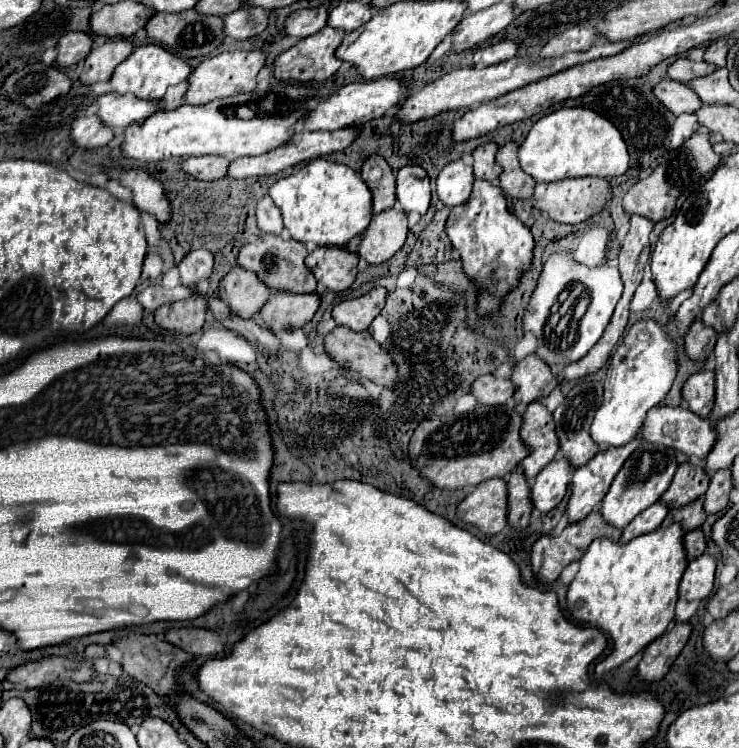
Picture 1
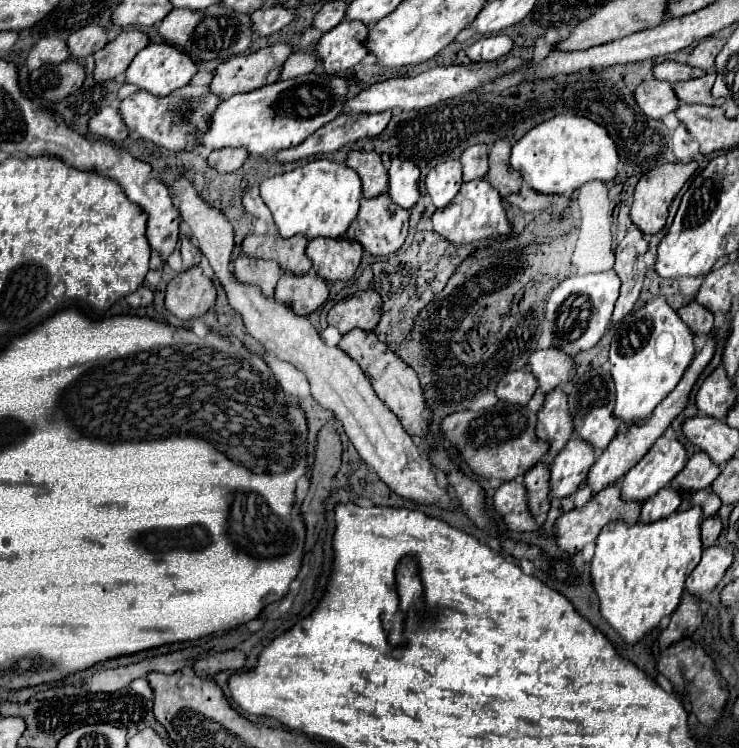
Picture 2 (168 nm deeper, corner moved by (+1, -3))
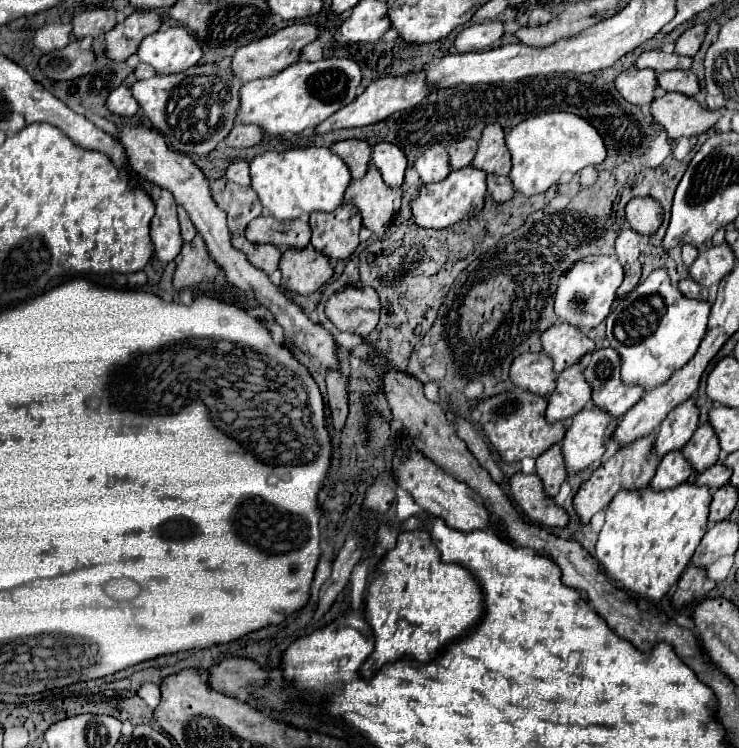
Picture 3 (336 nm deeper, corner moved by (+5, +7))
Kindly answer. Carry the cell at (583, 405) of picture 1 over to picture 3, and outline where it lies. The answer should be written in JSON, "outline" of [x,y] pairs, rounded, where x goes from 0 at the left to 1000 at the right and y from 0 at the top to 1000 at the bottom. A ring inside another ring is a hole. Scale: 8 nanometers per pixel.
{"outline":[[[831,465],[806,468],[793,479],[790,503],[801,516],[801,540],[831,553],[842,556],[853,548],[871,527],[871,519],[863,513],[844,513],[839,505],[839,473]]]}

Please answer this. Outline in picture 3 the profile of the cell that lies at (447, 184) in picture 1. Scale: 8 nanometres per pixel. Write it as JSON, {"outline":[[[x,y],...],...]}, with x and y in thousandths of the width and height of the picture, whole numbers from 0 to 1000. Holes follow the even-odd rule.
{"outline":[[[593,191],[582,195],[560,214],[560,225],[566,227],[574,246],[601,241],[609,233],[608,207],[604,198]]]}

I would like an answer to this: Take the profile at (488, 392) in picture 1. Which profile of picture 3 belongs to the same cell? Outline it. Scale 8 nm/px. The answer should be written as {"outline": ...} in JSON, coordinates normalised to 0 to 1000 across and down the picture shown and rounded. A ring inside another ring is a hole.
{"outline":[[[736,471],[704,473],[690,492],[690,505],[701,519],[728,524],[733,529],[752,519],[752,497],[747,492],[747,479]]]}

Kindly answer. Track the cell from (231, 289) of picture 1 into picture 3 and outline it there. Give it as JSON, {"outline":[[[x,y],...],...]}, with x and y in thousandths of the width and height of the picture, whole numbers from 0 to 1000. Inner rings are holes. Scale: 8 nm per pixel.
{"outline":[[[330,316],[314,318],[314,329],[327,334],[333,340],[333,345],[338,348],[338,353],[357,361],[360,366],[368,366],[371,361],[376,361],[376,350],[382,345],[382,334],[376,329],[371,329],[371,326],[341,326]]]}

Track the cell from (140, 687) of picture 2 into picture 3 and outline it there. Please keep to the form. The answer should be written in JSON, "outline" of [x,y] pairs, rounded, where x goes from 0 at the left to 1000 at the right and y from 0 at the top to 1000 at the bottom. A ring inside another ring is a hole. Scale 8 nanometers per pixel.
{"outline":[[[195,914],[189,922],[187,922],[187,930],[200,941],[200,947],[203,949],[208,949],[211,944],[214,944],[214,939],[217,939],[217,920],[214,917],[208,917],[208,914]]]}

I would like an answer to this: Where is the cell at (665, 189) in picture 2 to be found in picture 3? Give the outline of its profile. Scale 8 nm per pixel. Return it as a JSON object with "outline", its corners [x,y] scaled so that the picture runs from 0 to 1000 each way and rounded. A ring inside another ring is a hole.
{"outline":[[[858,265],[847,275],[847,294],[863,313],[882,316],[896,299],[896,275],[885,265]]]}

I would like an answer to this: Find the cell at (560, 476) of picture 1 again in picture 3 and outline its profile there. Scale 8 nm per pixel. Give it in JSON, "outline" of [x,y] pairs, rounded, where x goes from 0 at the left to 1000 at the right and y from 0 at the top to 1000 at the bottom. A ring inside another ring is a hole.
{"outline":[[[796,543],[793,548],[785,548],[774,559],[766,586],[760,588],[760,604],[769,634],[785,631],[809,612],[815,612],[815,607],[820,604],[820,594],[825,591],[834,570],[836,570],[836,559],[825,556],[823,551],[806,543]]]}

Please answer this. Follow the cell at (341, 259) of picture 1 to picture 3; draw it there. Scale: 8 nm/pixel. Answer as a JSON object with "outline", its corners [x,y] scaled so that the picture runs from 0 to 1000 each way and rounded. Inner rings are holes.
{"outline":[[[460,273],[449,283],[422,283],[419,305],[419,326],[447,348],[460,348],[482,334],[490,291],[482,275]]]}

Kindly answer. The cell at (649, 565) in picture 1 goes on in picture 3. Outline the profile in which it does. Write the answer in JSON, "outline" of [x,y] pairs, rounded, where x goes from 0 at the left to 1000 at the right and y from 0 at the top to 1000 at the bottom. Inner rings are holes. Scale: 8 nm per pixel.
{"outline":[[[923,644],[915,652],[896,655],[896,658],[882,655],[880,650],[836,658],[820,679],[820,698],[817,698],[809,725],[806,725],[806,743],[809,743],[812,754],[844,786],[863,791],[874,802],[893,805],[904,794],[909,781],[920,773],[926,759],[934,754],[934,746],[939,743],[942,730],[947,727],[950,717],[955,714],[961,671],[963,671],[963,652],[939,650],[934,644]]]}

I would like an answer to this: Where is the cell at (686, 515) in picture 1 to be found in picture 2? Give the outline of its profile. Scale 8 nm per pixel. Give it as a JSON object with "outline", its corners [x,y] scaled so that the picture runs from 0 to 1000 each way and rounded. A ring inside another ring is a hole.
{"outline":[[[961,652],[936,660],[934,674],[936,674],[936,676],[950,676],[950,693],[961,693],[961,690],[966,690],[969,682],[974,679],[974,668],[972,668],[972,663],[969,663]]]}

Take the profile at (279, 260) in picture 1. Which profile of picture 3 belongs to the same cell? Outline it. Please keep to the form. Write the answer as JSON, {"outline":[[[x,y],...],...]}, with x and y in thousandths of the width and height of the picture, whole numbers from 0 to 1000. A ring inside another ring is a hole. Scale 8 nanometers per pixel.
{"outline":[[[349,289],[333,305],[338,324],[365,324],[376,332],[411,332],[419,324],[419,302],[414,291],[373,294],[368,289]]]}

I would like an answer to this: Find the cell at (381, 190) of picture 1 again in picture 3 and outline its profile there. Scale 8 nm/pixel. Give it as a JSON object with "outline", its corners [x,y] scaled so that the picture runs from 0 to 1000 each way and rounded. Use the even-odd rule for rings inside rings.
{"outline":[[[463,187],[452,190],[447,201],[465,214],[476,238],[490,238],[501,217],[501,193],[495,187]]]}

